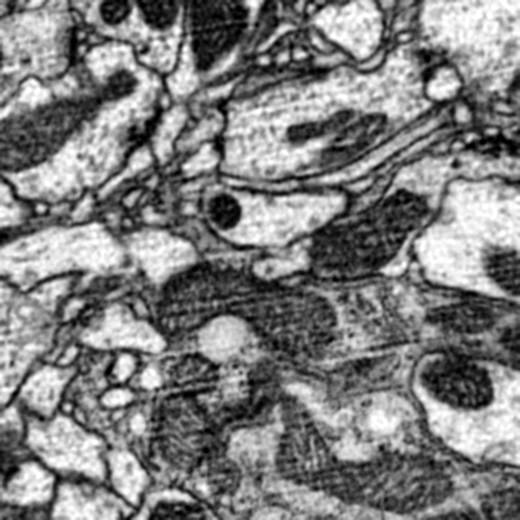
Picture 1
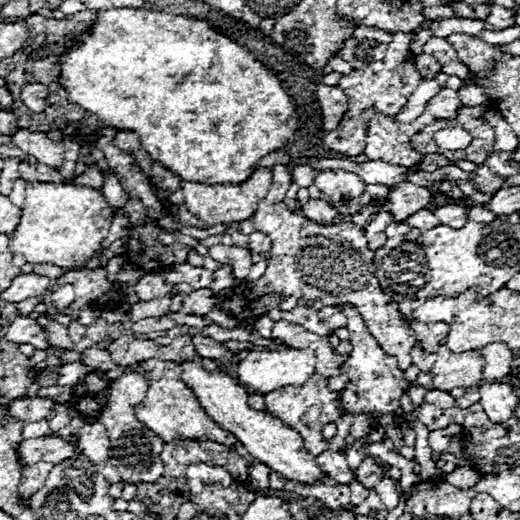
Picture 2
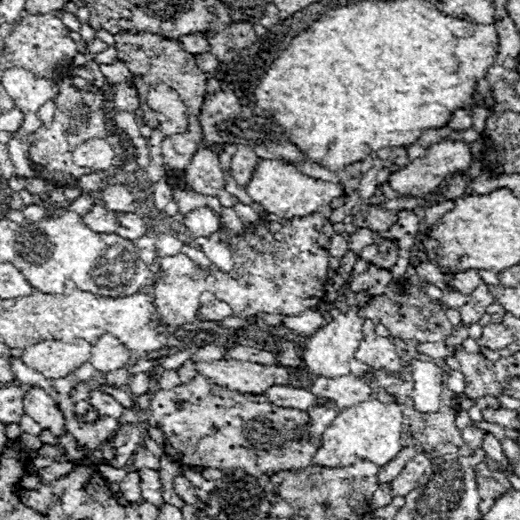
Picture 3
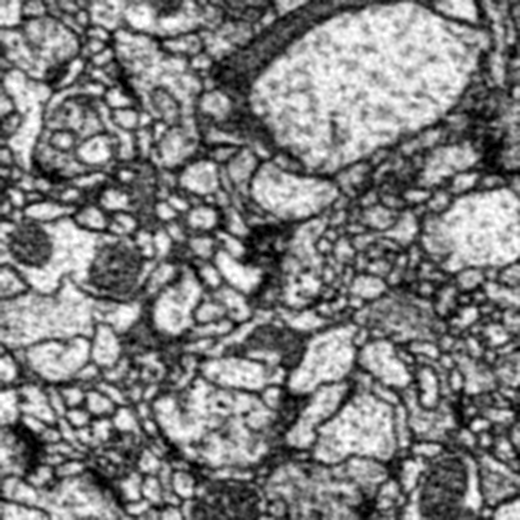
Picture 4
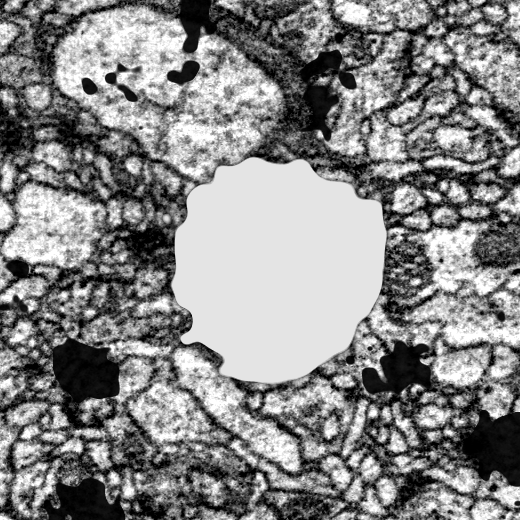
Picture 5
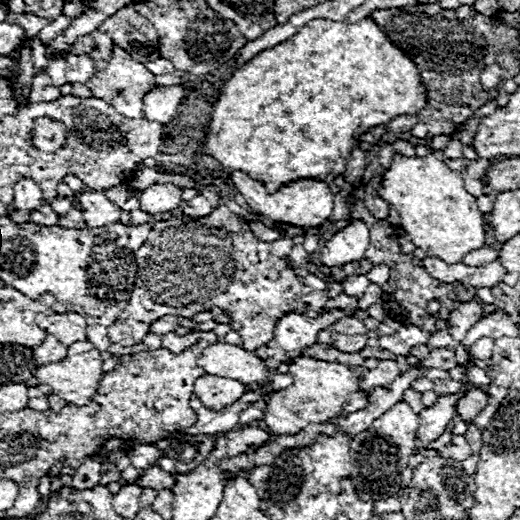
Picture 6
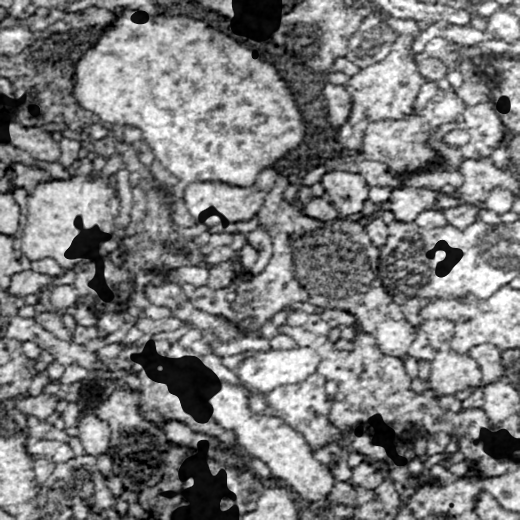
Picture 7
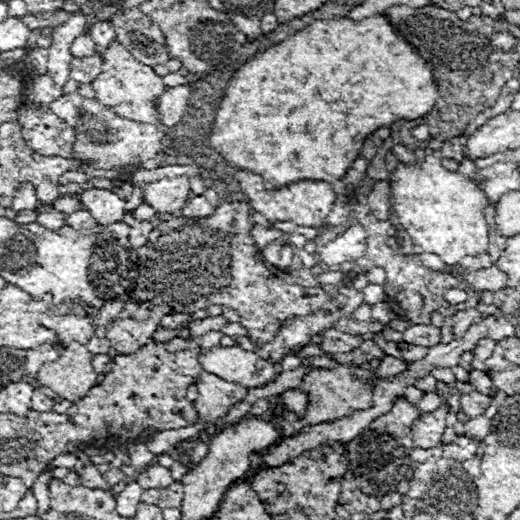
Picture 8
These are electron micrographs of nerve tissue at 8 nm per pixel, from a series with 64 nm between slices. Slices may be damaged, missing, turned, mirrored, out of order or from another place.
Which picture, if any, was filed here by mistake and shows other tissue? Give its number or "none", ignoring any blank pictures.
1

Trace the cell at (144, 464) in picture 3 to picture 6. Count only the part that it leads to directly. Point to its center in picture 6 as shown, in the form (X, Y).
(156, 479)

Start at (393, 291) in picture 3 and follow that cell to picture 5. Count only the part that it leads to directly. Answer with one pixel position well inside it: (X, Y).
(105, 328)

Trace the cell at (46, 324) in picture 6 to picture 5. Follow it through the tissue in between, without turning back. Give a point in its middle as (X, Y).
(422, 335)

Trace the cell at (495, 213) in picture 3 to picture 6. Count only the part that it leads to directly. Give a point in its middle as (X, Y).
(435, 210)

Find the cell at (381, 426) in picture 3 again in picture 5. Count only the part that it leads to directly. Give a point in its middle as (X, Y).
(168, 416)

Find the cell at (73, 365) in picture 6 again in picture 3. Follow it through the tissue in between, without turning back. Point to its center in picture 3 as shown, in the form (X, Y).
(54, 359)

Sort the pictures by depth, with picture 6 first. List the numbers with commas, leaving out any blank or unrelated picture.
6, 8, 7, 2, 5, 4, 3

